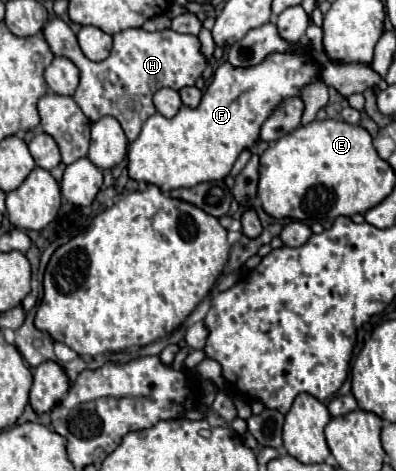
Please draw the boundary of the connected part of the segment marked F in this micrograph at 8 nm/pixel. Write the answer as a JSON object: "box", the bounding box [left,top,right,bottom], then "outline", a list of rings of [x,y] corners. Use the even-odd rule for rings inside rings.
{"box":[129,54,319,194],"outline":[[[271,54],[253,68],[221,64],[195,110],[181,106],[171,120],[153,114],[143,124],[139,138],[129,144],[129,178],[155,184],[165,194],[175,188],[197,186],[199,182],[223,180],[231,172],[239,152],[259,140],[259,128],[271,110],[281,100],[299,96],[299,90],[317,78],[319,64],[311,56],[301,54]]]}

